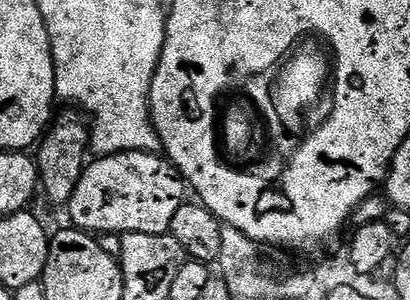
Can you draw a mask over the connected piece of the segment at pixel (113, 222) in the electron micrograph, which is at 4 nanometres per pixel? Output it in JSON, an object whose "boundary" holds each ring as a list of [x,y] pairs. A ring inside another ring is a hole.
{"boundary":[[[127,151],[106,157],[97,157],[86,164],[83,175],[79,179],[79,187],[75,187],[75,195],[69,200],[67,212],[74,226],[87,233],[142,233],[143,235],[168,234],[171,219],[175,219],[175,211],[186,204],[187,186],[176,167],[169,158],[160,152],[144,153],[143,151]]]}

